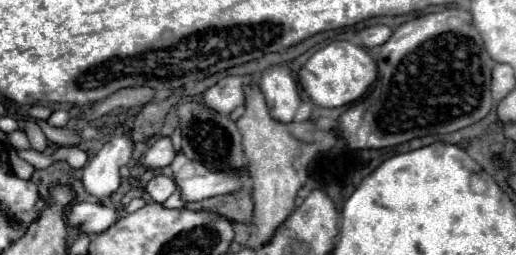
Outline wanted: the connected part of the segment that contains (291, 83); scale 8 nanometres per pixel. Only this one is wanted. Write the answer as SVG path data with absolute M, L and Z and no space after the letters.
M277 65L263 71L259 89L265 95L271 117L281 123L291 123L301 99L289 65Z

